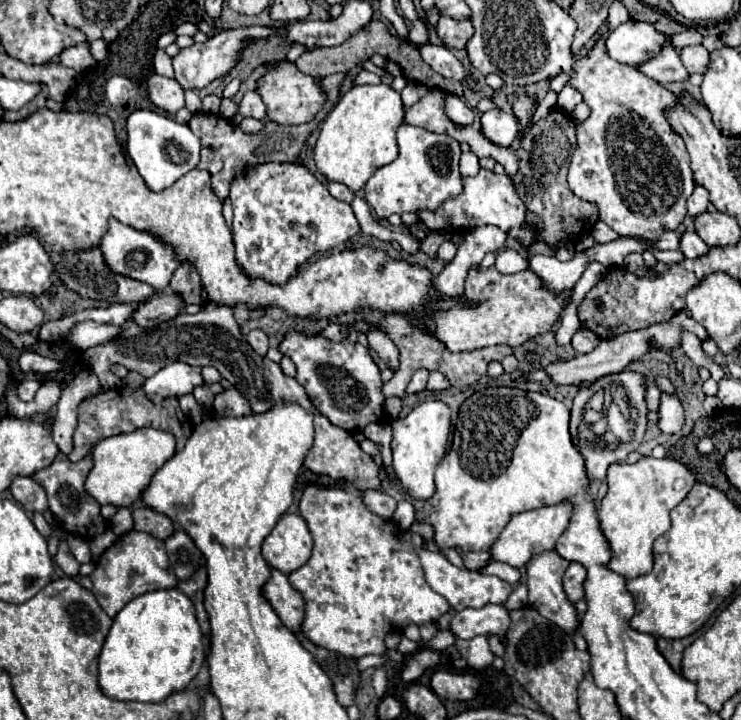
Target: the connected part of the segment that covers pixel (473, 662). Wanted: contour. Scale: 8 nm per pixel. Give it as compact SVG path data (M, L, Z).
M487 635L476 636L471 640L462 640L456 637L455 647L468 660L468 666L474 670L484 670L492 664L494 654L490 652Z

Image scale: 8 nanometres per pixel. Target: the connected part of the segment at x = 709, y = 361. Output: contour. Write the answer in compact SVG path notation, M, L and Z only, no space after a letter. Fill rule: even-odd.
M682 330L680 334L682 334L682 336L680 336L680 340L682 340L680 346L682 346L682 350L686 352L686 356L688 356L698 368L706 368L706 370L712 374L714 380L720 380L720 378L724 376L724 372L722 372L722 368L714 362L714 358L706 356L706 352L702 350L702 340L700 340L696 334L688 332L688 330Z

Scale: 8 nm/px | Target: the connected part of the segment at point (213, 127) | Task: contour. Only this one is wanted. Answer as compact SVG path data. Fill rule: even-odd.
M332 74L332 76L326 76L326 78L320 80L322 90L326 94L326 102L324 102L322 110L314 116L314 120L310 120L306 124L298 124L298 126L284 126L284 124L266 120L260 132L248 134L238 124L232 124L230 120L226 120L218 114L206 114L206 112L192 114L188 126L202 140L202 160L198 164L198 170L208 170L210 172L210 188L216 194L216 198L220 202L224 202L228 198L232 180L238 178L240 174L244 174L246 170L252 170L252 168L256 168L260 164L268 164L268 162L294 162L294 158L300 154L300 150L302 150L306 138L310 136L310 132L320 124L320 120L336 104L338 88L340 88L342 78L344 78L344 74Z

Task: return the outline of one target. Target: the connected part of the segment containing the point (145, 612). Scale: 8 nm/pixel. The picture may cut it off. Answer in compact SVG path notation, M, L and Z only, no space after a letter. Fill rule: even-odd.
M178 588L146 592L128 602L114 618L114 624L106 636L98 662L98 684L102 692L114 700L138 700L138 702L162 702L166 696L184 690L190 680L200 672L206 658L204 634L194 614L194 602Z

